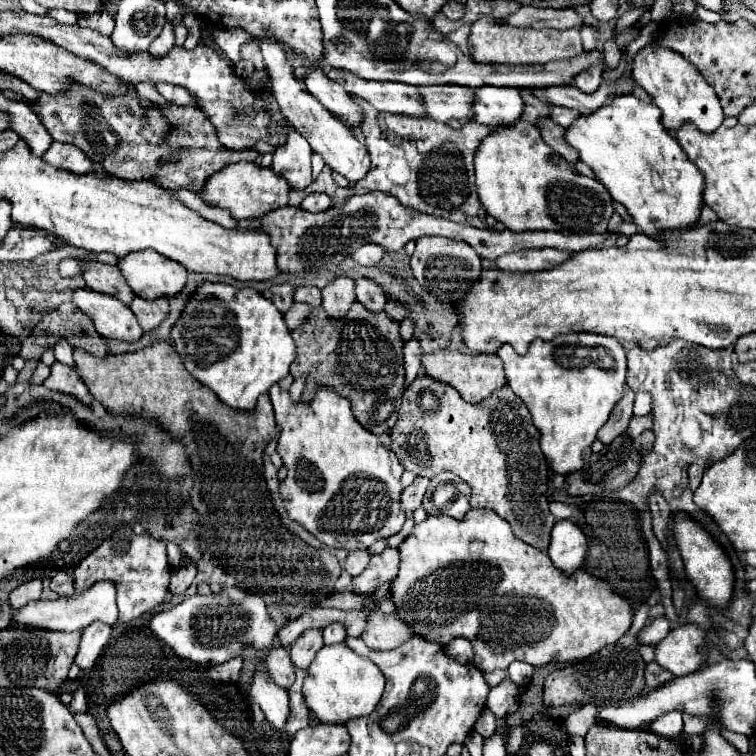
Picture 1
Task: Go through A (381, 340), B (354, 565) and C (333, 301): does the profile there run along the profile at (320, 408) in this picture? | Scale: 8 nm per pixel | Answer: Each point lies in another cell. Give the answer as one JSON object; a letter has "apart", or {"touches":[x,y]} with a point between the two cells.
{"A":{"touches":[351,408]},"B":{"touches":[358,548]},"C":"apart"}

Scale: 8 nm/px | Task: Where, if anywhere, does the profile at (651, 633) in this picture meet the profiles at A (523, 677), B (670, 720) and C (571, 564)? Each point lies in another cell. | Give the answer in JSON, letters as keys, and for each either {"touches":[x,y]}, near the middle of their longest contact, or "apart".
{"A":"apart","B":"apart","C":"apart"}

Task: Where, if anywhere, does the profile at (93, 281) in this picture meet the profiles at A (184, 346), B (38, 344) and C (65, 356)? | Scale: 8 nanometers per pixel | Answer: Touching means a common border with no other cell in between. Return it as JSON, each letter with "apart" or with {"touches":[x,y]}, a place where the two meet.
{"A":"apart","B":"apart","C":"apart"}

